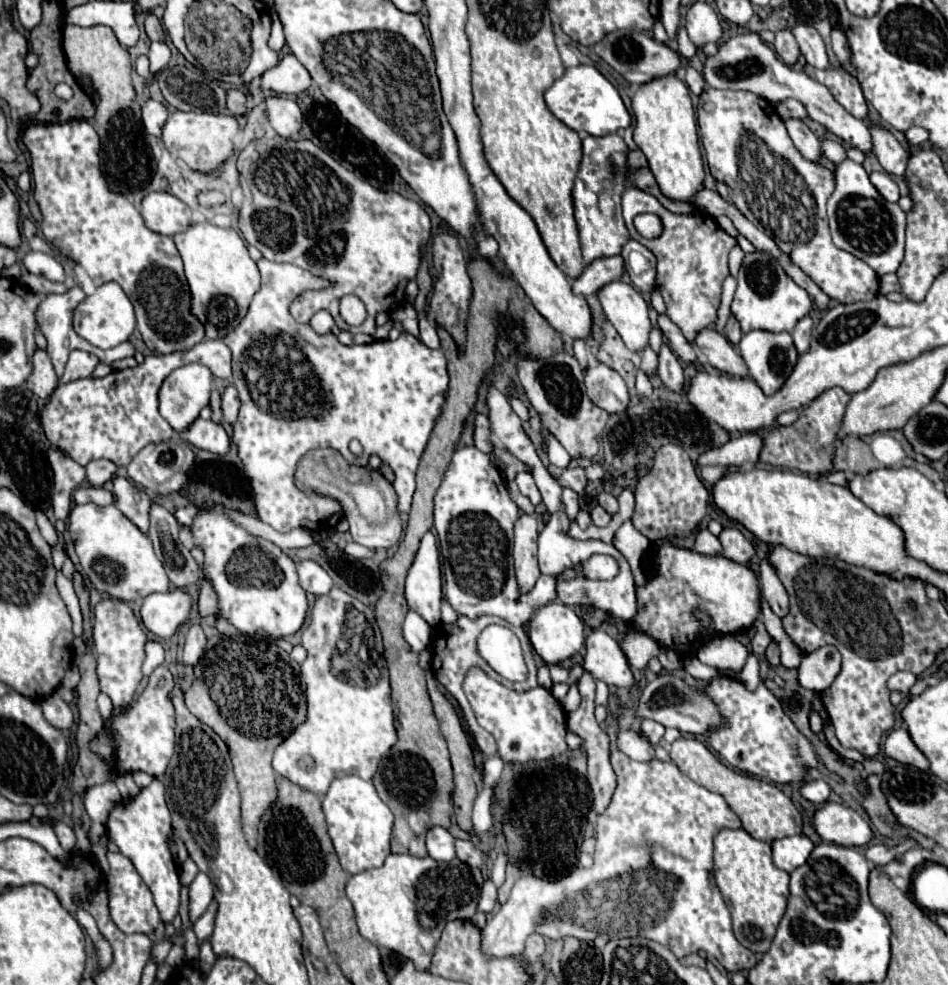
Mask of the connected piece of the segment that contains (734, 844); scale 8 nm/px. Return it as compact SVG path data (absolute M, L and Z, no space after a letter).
M722 829L714 839L714 877L732 913L736 939L758 955L766 953L786 911L790 881L790 875L772 863L770 843L750 837L744 829Z

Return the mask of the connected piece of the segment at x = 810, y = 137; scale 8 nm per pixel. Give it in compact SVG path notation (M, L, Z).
M788 119L784 121L788 135L792 137L796 149L812 163L820 163L822 149L820 149L820 139L800 121L800 119Z

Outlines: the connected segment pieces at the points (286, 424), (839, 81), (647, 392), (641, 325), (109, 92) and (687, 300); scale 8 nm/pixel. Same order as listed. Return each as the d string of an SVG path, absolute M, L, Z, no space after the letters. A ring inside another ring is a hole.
M260 259L258 269L262 273L262 287L254 295L242 323L224 337L224 343L232 351L232 383L242 401L238 421L234 423L232 441L238 445L238 455L252 483L260 521L272 525L280 533L286 533L294 527L324 531L338 525L342 519L342 507L336 499L320 497L314 491L302 491L294 483L298 459L302 459L302 455L306 455L310 449L320 447L330 447L338 451L350 465L360 467L368 467L368 457L378 455L386 465L392 467L396 475L393 487L398 493L398 511L408 511L414 493L416 469L436 419L442 413L448 391L448 371L442 349L430 349L410 333L402 333L396 341L386 339L350 347L342 345L334 333L318 335L310 325L294 321L288 311L290 303L300 295L300 291L304 291L304 283L306 289L312 289L312 273L290 263L274 263L268 259ZM268 329L274 329L274 337L266 335ZM278 349L280 355L274 355ZM352 439L360 439L364 447L364 455L358 459L348 449Z
M806 65L804 67L804 73L808 77L812 77L812 79L816 79L818 83L826 85L834 93L836 101L844 109L848 109L850 113L854 113L854 117L866 119L868 107L866 107L866 101L864 101L862 89L860 89L860 83L848 71L844 71L842 67L838 67L838 69L832 67L832 69L822 71L822 69L814 69L814 67Z
M638 371L638 375L636 375L636 391L638 391L638 399L640 399L640 401L642 401L642 399L648 399L648 397L652 395L650 379L648 379L642 371Z
M614 281L598 291L598 299L604 307L606 319L614 325L622 341L630 351L642 353L650 339L648 305L642 295L624 281Z
M64 27L62 47L68 59L68 67L76 77L88 77L94 93L98 95L96 115L92 127L102 139L100 161L102 173L108 181L110 191L128 193L146 187L152 179L152 157L146 147L146 135L140 119L140 105L132 87L132 63L128 51L118 43L110 27Z
M628 187L622 195L622 215L626 221L626 227L630 229L632 239L646 245L656 261L658 261L658 275L656 275L656 287L662 293L666 301L666 313L668 317L680 327L684 337L690 345L694 345L694 339L698 333L716 321L716 311L720 307L720 295L722 295L722 281L730 275L728 271L728 253L736 245L736 239L730 237L714 217L706 213L692 213L692 215L676 215L664 209L658 199L638 187ZM640 213L656 213L660 215L664 223L664 231L656 239L644 239L632 225L632 219Z

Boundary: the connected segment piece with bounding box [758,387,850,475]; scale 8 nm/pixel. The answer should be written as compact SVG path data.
M828 389L818 395L802 413L800 419L788 427L772 427L762 435L762 453L760 463L768 463L774 467L798 469L810 475L828 475L834 469L834 443L836 433L840 431L846 405L850 395L844 389Z

